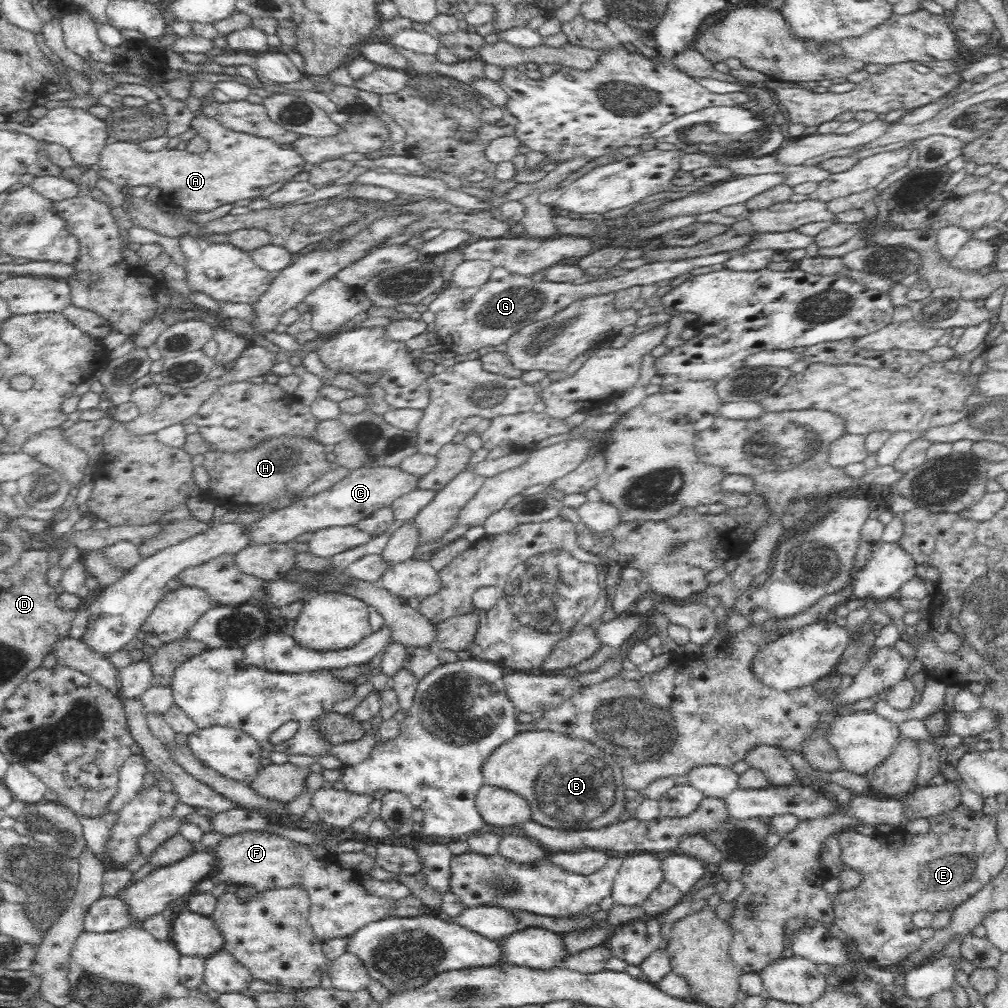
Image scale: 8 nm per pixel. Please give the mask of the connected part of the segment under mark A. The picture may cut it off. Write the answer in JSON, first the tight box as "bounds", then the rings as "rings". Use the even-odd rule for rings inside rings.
{"bounds":[97,110,305,212],"rings":[[[202,110],[193,114],[189,128],[196,131],[209,144],[207,151],[196,154],[186,150],[162,148],[156,152],[146,152],[132,141],[120,141],[104,146],[97,164],[99,176],[119,187],[156,186],[162,193],[172,193],[172,204],[195,212],[210,212],[222,204],[233,204],[237,200],[254,199],[266,192],[268,186],[292,180],[296,174],[304,172],[305,160],[292,148],[276,144],[271,138],[260,138],[243,132],[234,132],[222,126],[215,117],[208,117]]]}

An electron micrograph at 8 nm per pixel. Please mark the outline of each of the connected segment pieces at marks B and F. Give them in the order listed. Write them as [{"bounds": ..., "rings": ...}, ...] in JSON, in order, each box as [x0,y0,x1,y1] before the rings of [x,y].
[{"bounds":[482,731,626,832],"rings":[[[531,731],[519,733],[513,740],[508,740],[508,742],[502,744],[499,748],[496,748],[496,751],[492,752],[491,756],[488,756],[488,760],[482,764],[482,773],[486,785],[502,788],[509,792],[514,792],[518,796],[522,796],[529,803],[532,813],[531,819],[536,824],[541,824],[546,828],[564,829],[564,832],[576,832],[586,829],[596,830],[618,822],[617,819],[624,812],[626,806],[624,795],[626,789],[624,789],[624,783],[622,783],[620,768],[612,762],[608,754],[604,753],[604,749],[596,747],[591,741],[582,741],[578,737],[564,736],[560,732]]]},{"bounds":[210,831,399,942],"rings":[[[266,831],[245,832],[224,837],[216,846],[212,848],[216,857],[220,858],[220,872],[210,876],[214,884],[226,883],[227,885],[250,885],[254,887],[256,893],[272,889],[290,888],[291,886],[304,887],[310,902],[308,923],[312,927],[312,932],[317,939],[322,942],[331,938],[350,936],[358,928],[372,921],[384,919],[394,908],[399,906],[399,901],[374,896],[363,887],[360,874],[352,869],[342,869],[339,864],[326,864],[324,860],[317,859],[304,844],[290,841]]]}]

